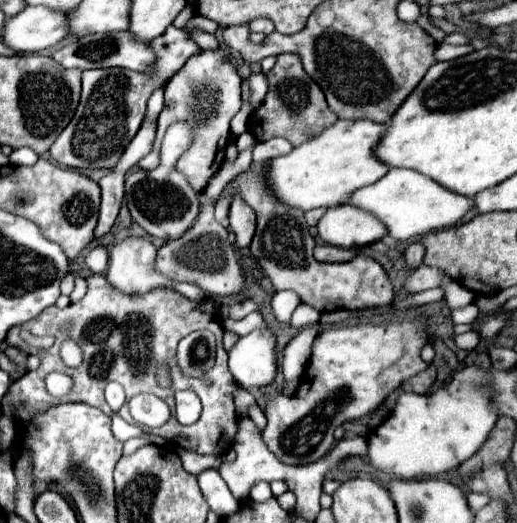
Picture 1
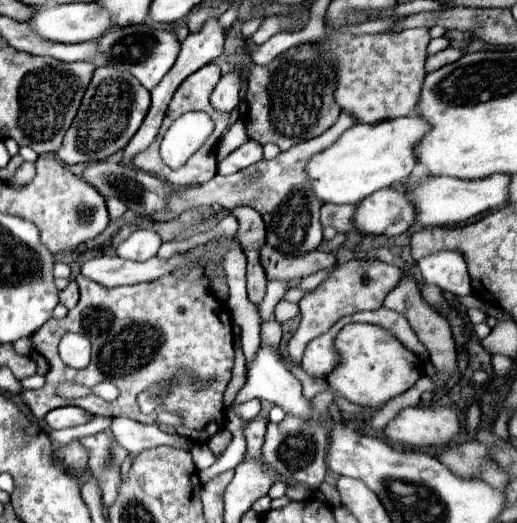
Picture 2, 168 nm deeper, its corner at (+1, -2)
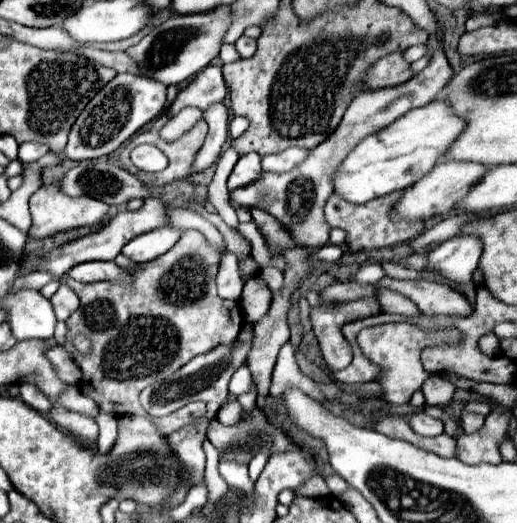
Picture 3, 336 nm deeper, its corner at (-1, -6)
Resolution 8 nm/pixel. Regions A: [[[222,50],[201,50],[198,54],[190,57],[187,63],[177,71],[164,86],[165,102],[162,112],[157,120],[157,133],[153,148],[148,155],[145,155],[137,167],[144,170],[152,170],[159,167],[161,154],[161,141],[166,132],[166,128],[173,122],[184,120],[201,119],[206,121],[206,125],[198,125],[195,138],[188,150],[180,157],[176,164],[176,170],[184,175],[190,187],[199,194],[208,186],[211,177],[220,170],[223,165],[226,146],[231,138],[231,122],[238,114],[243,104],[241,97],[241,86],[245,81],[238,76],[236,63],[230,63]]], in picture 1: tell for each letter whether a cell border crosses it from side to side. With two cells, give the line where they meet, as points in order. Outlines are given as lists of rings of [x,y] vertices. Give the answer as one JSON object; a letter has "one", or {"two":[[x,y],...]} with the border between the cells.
{"A":"one"}

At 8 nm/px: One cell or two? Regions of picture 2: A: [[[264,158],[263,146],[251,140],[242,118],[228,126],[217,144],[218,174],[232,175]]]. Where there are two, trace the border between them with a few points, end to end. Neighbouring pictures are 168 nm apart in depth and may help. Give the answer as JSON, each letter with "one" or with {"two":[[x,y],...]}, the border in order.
{"A":{"two":[[249,139],[233,150],[218,162]]}}

